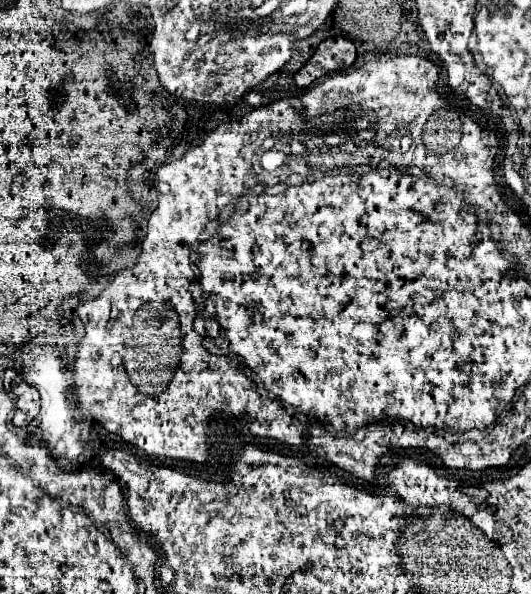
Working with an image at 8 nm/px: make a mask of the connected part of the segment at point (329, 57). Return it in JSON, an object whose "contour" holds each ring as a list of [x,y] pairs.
{"contour":[[[328,38],[318,46],[314,56],[300,68],[294,80],[298,86],[310,86],[326,74],[348,68],[354,60],[356,60],[354,42],[346,38]]]}

